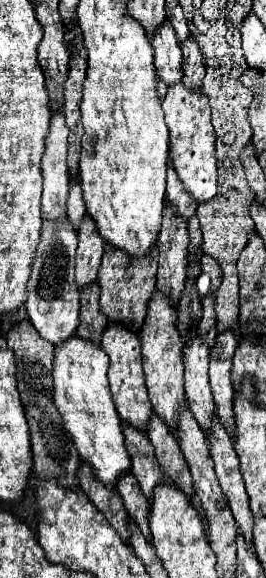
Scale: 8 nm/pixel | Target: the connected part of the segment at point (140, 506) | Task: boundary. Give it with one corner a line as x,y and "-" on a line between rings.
128,471
126,475
120,477
120,481
116,483
116,491
120,493
128,515
138,523
138,527
142,529
144,537
150,541
150,527
148,527
148,513
150,513
150,501
146,499
146,495
142,493
136,477

